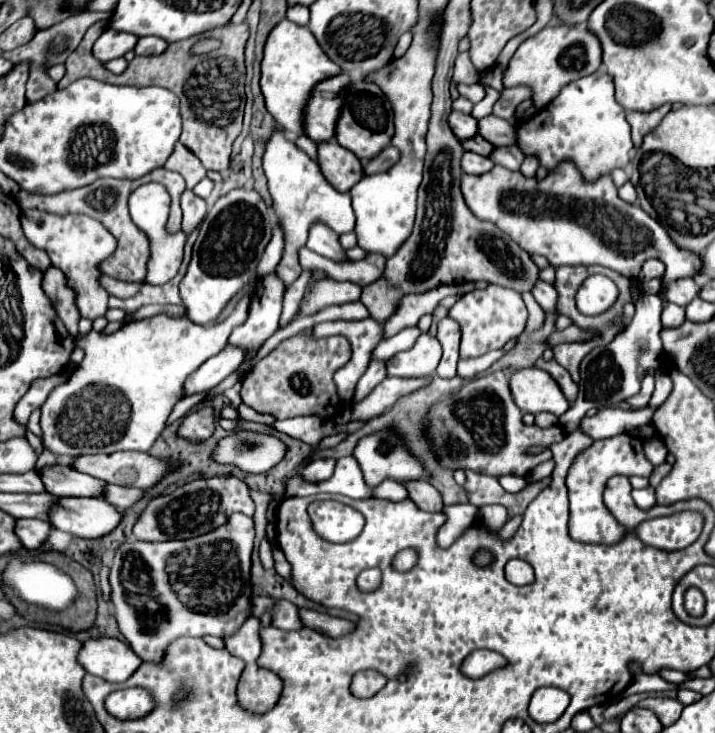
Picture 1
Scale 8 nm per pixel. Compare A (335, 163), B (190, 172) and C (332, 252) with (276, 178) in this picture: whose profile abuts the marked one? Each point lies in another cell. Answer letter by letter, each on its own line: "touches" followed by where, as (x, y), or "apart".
A: touches (328, 180)
B: apart
C: touches (321, 222)

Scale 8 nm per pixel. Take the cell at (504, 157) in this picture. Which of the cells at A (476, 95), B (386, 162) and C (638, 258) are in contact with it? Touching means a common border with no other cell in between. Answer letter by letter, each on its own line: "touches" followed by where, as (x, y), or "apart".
A: apart
B: apart
C: touches (506, 168)

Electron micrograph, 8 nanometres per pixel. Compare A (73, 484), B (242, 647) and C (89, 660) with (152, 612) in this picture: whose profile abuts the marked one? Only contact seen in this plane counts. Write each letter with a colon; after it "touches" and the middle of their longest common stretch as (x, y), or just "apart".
A: apart
B: touches (237, 629)
C: touches (133, 650)

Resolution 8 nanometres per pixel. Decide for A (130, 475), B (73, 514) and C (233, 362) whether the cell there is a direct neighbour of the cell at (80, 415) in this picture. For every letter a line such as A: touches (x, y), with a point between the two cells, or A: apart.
A: touches (110, 452)
B: apart
C: touches (201, 365)

